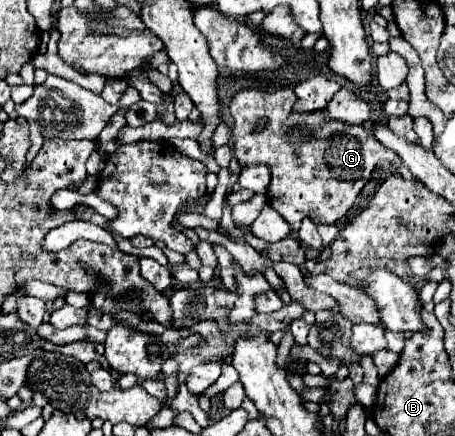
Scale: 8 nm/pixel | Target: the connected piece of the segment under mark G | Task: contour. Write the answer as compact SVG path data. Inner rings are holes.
M290 86L274 92L246 88L236 92L230 102L236 160L240 166L264 164L270 168L272 178L266 198L294 232L300 230L304 218L310 218L314 224L336 224L354 206L378 160L390 160L398 167L402 162L366 126L326 120L326 110L294 112L296 102L298 98ZM262 120L266 124L258 128L256 124Z

